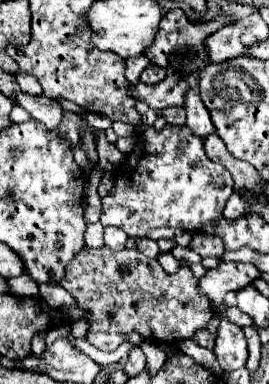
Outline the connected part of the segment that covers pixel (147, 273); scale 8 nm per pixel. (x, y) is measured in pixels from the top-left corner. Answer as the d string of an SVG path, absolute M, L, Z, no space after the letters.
M108 247L102 249L84 249L76 259L68 265L66 277L60 281L60 285L72 293L76 299L74 307L82 307L86 313L84 319L88 321L88 333L86 339L98 347L100 351L114 351L130 333L138 333L142 339L150 343L178 343L182 339L190 339L196 331L204 329L208 321L214 317L214 309L208 297L204 297L198 291L198 277L190 271L188 261L182 261L176 273L166 273L162 265L156 259L146 257L138 249L124 249L124 251L112 251Z

